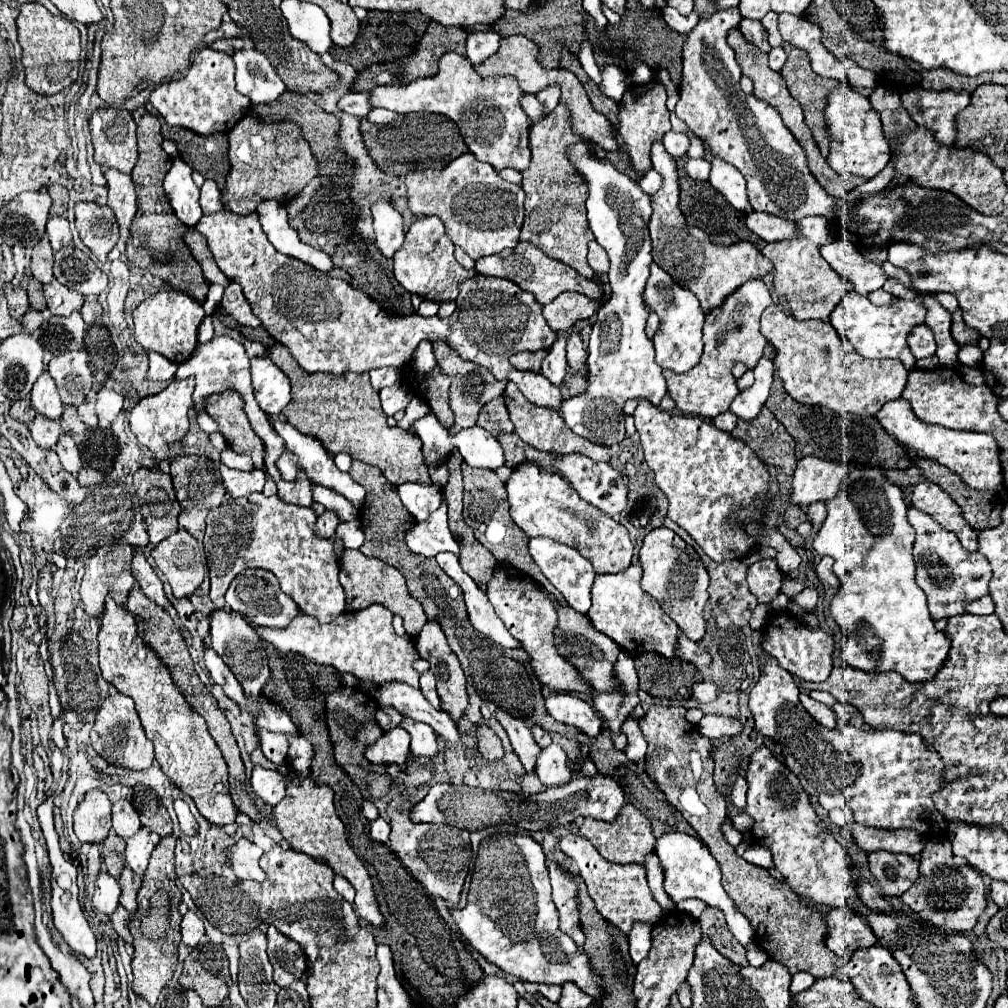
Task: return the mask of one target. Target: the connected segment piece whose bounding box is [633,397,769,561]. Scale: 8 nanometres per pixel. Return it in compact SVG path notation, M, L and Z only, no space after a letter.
M643 397L637 399L633 419L641 439L645 461L655 473L655 483L669 499L669 519L683 527L713 561L741 559L749 551L753 551L757 547L755 535L763 525L765 513L755 511L751 501L755 495L769 497L769 473L765 465L757 459L757 455L743 441L737 441L729 433L715 429L713 421L697 421L697 417L667 413Z

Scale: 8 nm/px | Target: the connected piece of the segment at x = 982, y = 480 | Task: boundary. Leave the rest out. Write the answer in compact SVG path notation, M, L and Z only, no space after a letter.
M895 399L883 405L883 409L877 413L879 425L893 435L905 449L913 451L917 457L935 461L953 473L957 473L963 481L967 481L969 487L973 489L991 489L997 491L1003 485L1001 477L1001 467L999 467L999 453L997 453L997 443L993 435L989 433L973 433L973 431L953 431L945 429L941 425L931 425L923 423L917 419L913 413L911 405L905 399Z

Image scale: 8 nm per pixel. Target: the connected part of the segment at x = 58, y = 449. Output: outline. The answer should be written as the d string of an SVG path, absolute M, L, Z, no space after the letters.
M61 435L57 445L55 445L55 453L61 459L61 465L71 473L77 475L81 469L81 453L77 449L77 445L73 443L73 439L69 435Z

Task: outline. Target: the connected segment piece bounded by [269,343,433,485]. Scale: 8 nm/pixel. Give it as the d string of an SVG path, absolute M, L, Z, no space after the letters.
M275 343L269 349L271 361L291 377L291 403L283 409L287 421L305 435L317 435L329 455L345 451L351 459L375 465L383 471L389 483L421 483L433 485L427 465L421 457L421 439L401 427L389 427L387 417L377 401L377 391L371 389L369 373L349 377L333 377L329 373L305 373L291 357L289 349Z

